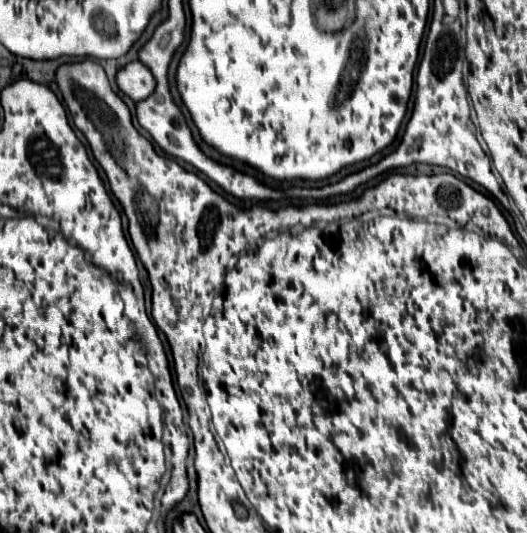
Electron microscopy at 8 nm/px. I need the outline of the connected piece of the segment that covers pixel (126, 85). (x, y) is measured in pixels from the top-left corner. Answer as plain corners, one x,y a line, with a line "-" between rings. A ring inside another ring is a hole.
130,62
128,66
124,66
116,74
116,82
118,82
118,88
124,94
128,94
134,102
146,100
156,88
156,80
152,72
142,62

